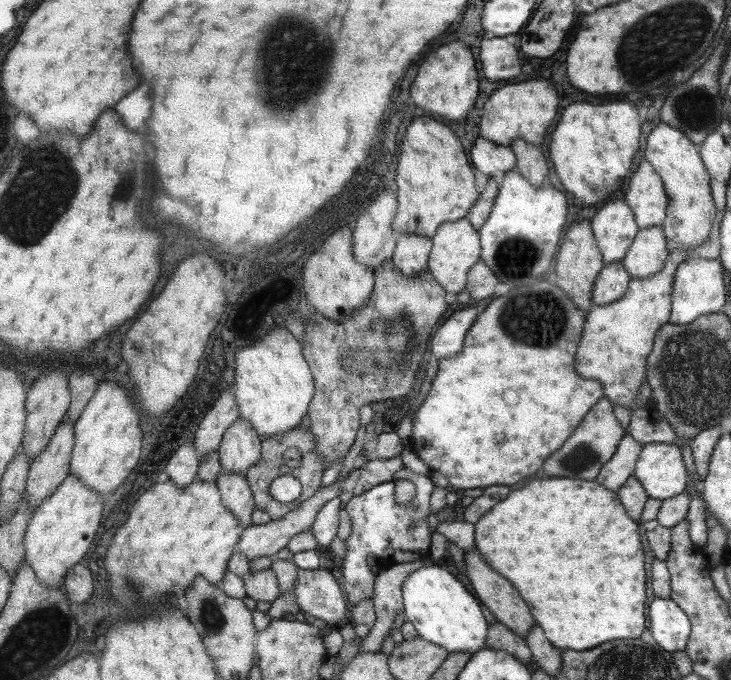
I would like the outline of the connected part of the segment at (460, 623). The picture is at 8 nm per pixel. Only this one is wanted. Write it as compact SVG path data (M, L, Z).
M434 564L412 570L401 586L403 613L427 641L438 643L448 652L464 651L474 654L484 648L488 622L482 616L480 602L466 590L466 586L448 570Z

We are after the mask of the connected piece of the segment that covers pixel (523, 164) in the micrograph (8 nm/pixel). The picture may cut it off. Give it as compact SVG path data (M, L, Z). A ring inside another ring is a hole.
M517 139L511 143L510 147L517 156L515 169L529 179L534 186L542 186L550 168L538 145L526 142L524 139Z

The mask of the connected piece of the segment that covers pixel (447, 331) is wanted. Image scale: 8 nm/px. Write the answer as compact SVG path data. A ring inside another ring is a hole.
M478 308L455 309L446 322L439 326L438 333L434 334L430 343L433 356L439 360L442 357L454 356L462 350L466 334L478 315Z

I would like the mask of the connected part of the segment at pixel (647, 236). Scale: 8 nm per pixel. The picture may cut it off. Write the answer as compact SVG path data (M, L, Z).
M649 226L637 234L621 262L632 278L644 280L664 268L669 253L663 226Z

